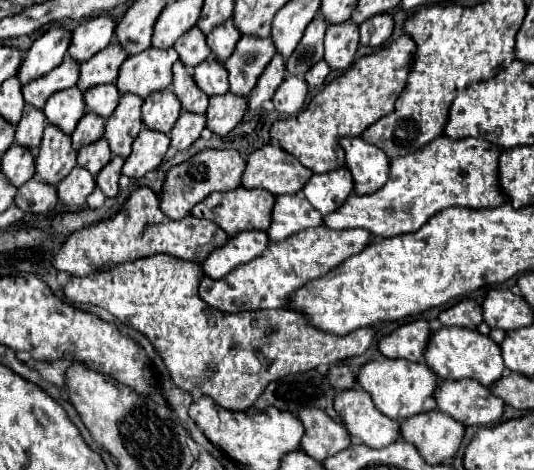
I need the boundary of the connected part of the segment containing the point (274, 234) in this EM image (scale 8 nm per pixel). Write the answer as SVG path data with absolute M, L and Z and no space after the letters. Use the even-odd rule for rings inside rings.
M301 193L275 195L275 205L271 209L271 225L265 233L271 241L279 241L301 229L319 225L323 225L321 213L309 207L309 203L301 199Z

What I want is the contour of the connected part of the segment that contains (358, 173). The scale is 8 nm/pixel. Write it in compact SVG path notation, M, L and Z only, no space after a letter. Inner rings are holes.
M341 137L345 167L353 175L353 191L365 195L381 189L389 179L389 159L379 147L365 143L361 137Z

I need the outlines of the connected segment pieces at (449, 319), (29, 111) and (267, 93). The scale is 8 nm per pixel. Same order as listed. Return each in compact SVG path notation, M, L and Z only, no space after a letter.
M463 299L457 305L439 313L443 325L457 325L465 329L475 329L481 323L481 305L473 299Z
M27 103L25 109L23 109L23 117L17 123L15 141L21 147L37 149L39 143L41 143L41 137L43 137L43 129L45 129L45 115L43 115L43 111Z
M275 53L275 57L271 59L271 63L267 65L267 69L263 71L263 75L259 77L255 89L249 95L249 109L255 111L259 109L265 101L269 101L275 93L275 89L281 85L281 81L285 79L287 71L285 71L285 59Z

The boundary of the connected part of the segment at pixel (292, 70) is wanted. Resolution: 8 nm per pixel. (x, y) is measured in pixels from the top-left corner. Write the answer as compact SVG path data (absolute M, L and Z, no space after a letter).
M317 15L305 29L305 35L293 55L287 59L287 71L289 75L303 77L309 67L313 67L317 61L323 59L323 35L329 23L325 23L325 17Z

